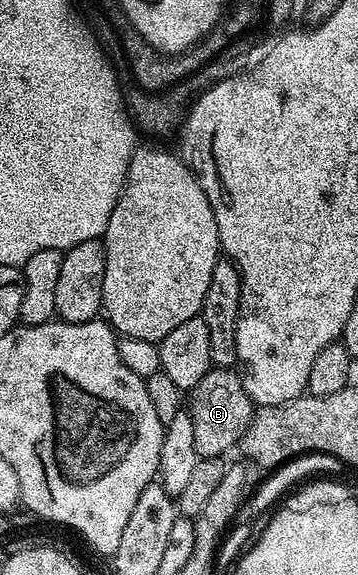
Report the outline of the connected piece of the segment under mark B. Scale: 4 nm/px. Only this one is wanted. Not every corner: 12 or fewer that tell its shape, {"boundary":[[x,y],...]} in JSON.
{"boundary":[[214,367],[188,393],[200,459],[240,445],[255,405]]}

